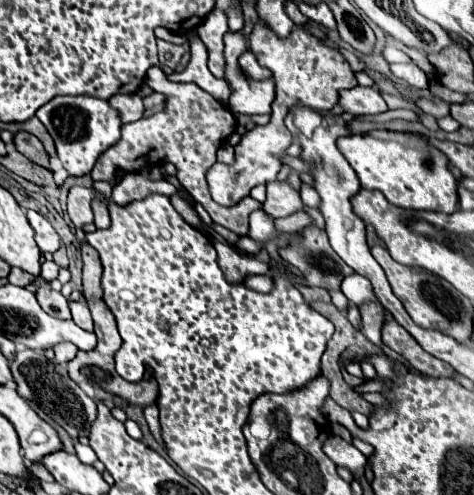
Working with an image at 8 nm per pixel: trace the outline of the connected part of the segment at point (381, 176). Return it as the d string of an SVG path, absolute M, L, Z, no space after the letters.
M370 131L366 135L338 139L338 147L342 147L342 155L346 155L346 161L356 171L362 189L382 191L392 205L442 213L454 213L458 209L456 179L448 169L448 159L420 135Z

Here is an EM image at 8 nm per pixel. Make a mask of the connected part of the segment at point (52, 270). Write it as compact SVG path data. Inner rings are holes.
M44 261L44 263L42 263L40 277L46 279L46 281L54 281L54 279L58 277L58 271L60 271L60 267L58 267L54 261Z

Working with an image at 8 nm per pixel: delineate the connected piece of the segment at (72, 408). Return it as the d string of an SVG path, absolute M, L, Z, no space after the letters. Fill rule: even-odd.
M24 349L18 351L16 359L10 363L14 381L18 385L18 395L24 397L30 403L36 403L46 415L50 415L66 433L74 439L86 437L90 431L90 423L96 415L94 401L68 377L68 371L64 365L58 365L54 361L48 361L42 353Z

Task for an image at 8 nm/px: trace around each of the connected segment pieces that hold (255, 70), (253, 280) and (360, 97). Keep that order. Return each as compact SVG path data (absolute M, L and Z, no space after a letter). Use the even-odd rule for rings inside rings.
M250 49L240 55L240 67L242 67L252 79L262 80L272 76L272 71L268 71L266 67L262 67L262 65L256 61L256 57L254 57L254 53L252 53Z
M248 275L246 285L254 287L256 291L270 291L270 287L272 287L272 283L270 283L270 279L266 279L266 275Z
M356 86L340 92L340 105L348 113L356 115L378 115L388 111L386 101L380 97L378 89L374 87Z

